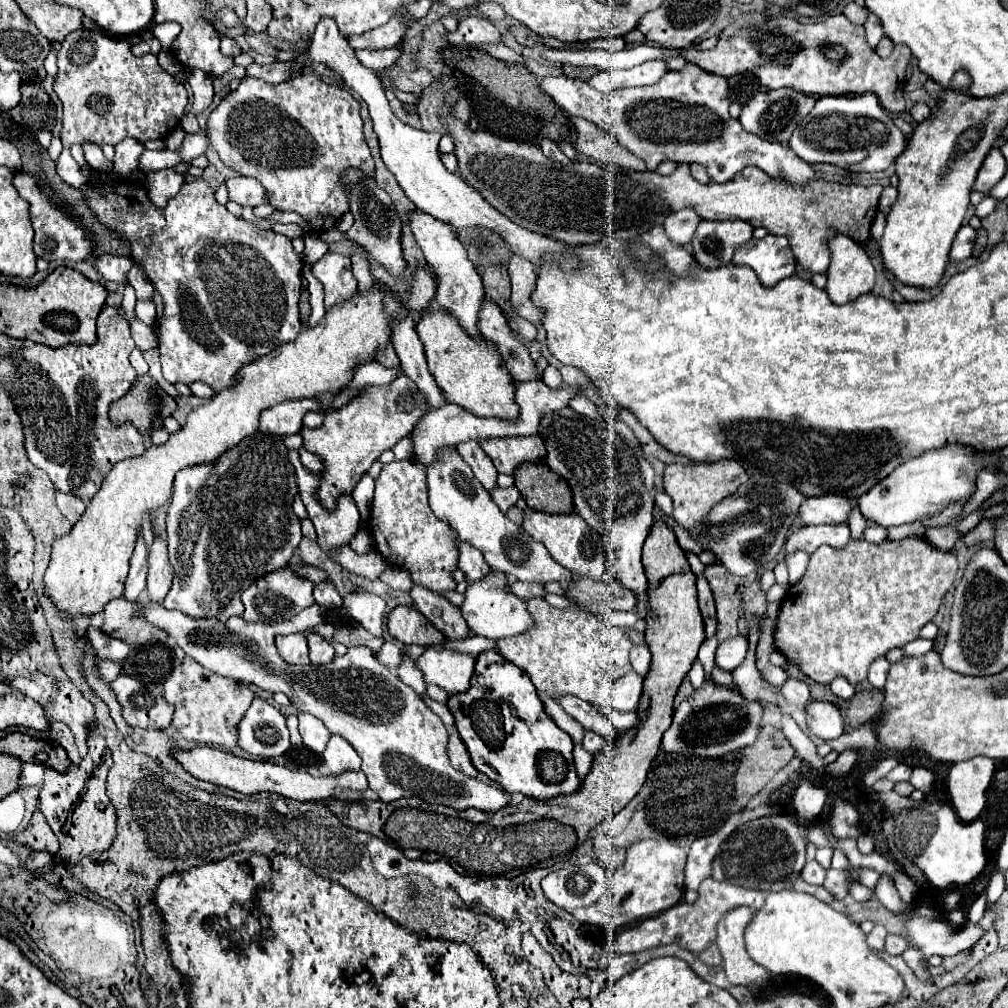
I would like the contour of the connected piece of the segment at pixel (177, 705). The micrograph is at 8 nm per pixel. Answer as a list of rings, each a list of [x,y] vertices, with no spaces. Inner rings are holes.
[[[184,657],[182,663],[172,671],[172,675],[164,681],[164,701],[174,705],[172,725],[186,739],[200,745],[210,747],[236,747],[236,723],[242,719],[254,693],[248,685],[212,673],[198,665],[192,657]]]

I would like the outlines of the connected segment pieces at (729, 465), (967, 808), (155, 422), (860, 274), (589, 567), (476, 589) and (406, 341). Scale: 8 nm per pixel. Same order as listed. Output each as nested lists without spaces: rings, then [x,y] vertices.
[[[722,459],[716,463],[698,462],[690,463],[690,465],[666,465],[664,471],[664,491],[672,497],[674,501],[674,511],[672,517],[676,519],[676,523],[680,527],[684,527],[686,531],[694,527],[694,523],[704,521],[706,515],[710,513],[710,509],[722,501],[724,497],[728,497],[730,493],[736,493],[738,485],[748,481],[748,473],[746,469],[730,459]]]
[[[974,757],[954,763],[948,774],[951,803],[962,821],[974,821],[986,807],[986,789],[994,777],[996,763],[990,757]]]
[[[136,377],[130,393],[110,405],[110,421],[134,423],[138,431],[142,431],[146,447],[150,447],[150,433],[162,427],[162,419],[172,415],[176,409],[176,401],[156,387],[152,377]]]
[[[846,235],[830,237],[832,261],[826,271],[826,293],[832,301],[850,303],[860,295],[872,291],[876,283],[876,271],[866,251]]]
[[[526,507],[524,509],[524,531],[534,539],[546,545],[546,549],[552,553],[552,557],[566,567],[568,571],[572,571],[574,575],[584,575],[584,577],[592,577],[592,579],[602,579],[604,573],[604,541],[600,537],[600,533],[596,533],[594,529],[590,529],[586,525],[586,521],[578,515],[578,513],[570,513],[570,515],[550,515],[550,513],[542,513],[536,509]]]
[[[492,571],[488,577],[470,585],[464,591],[464,603],[460,605],[460,611],[468,623],[470,633],[478,637],[488,637],[488,639],[502,639],[502,637],[518,635],[526,631],[530,625],[534,625],[530,613],[526,611],[526,603],[516,595],[506,593],[502,585],[506,585],[506,577],[500,571]]]
[[[410,315],[402,317],[398,321],[394,319],[394,323],[392,323],[392,345],[394,345],[394,349],[400,357],[404,373],[422,391],[428,407],[440,409],[442,405],[446,405],[448,401],[446,401],[442,389],[436,385],[434,377],[428,371],[426,357],[424,357],[424,347],[418,339],[418,333],[414,329],[414,319]]]

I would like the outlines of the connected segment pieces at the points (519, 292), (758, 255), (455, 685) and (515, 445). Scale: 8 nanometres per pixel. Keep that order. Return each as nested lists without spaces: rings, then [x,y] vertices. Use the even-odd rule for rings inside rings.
[[[514,255],[508,265],[508,275],[510,275],[510,283],[512,283],[510,301],[512,301],[514,311],[522,319],[528,319],[534,325],[538,325],[538,321],[542,319],[542,309],[538,309],[530,301],[530,289],[534,289],[534,283],[536,283],[536,271],[534,271],[532,263],[526,261],[524,257]]]
[[[766,235],[764,239],[750,239],[738,247],[734,265],[748,265],[756,271],[758,279],[766,287],[774,287],[778,281],[796,273],[796,263],[786,237]]]
[[[426,647],[416,665],[426,683],[434,683],[452,695],[468,691],[474,675],[474,655],[460,653],[456,649]]]
[[[504,437],[478,441],[494,461],[498,473],[512,475],[522,463],[544,463],[546,447],[542,437]]]

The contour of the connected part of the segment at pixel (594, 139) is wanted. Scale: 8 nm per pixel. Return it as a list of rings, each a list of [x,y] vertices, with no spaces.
[[[570,117],[572,125],[578,131],[578,141],[576,141],[576,149],[596,161],[602,163],[612,163],[624,169],[634,169],[634,171],[648,171],[646,163],[636,157],[634,153],[630,153],[626,147],[622,147],[618,143],[616,137],[608,135],[606,131],[598,129],[594,123],[586,121],[586,119],[578,119],[578,117]]]

